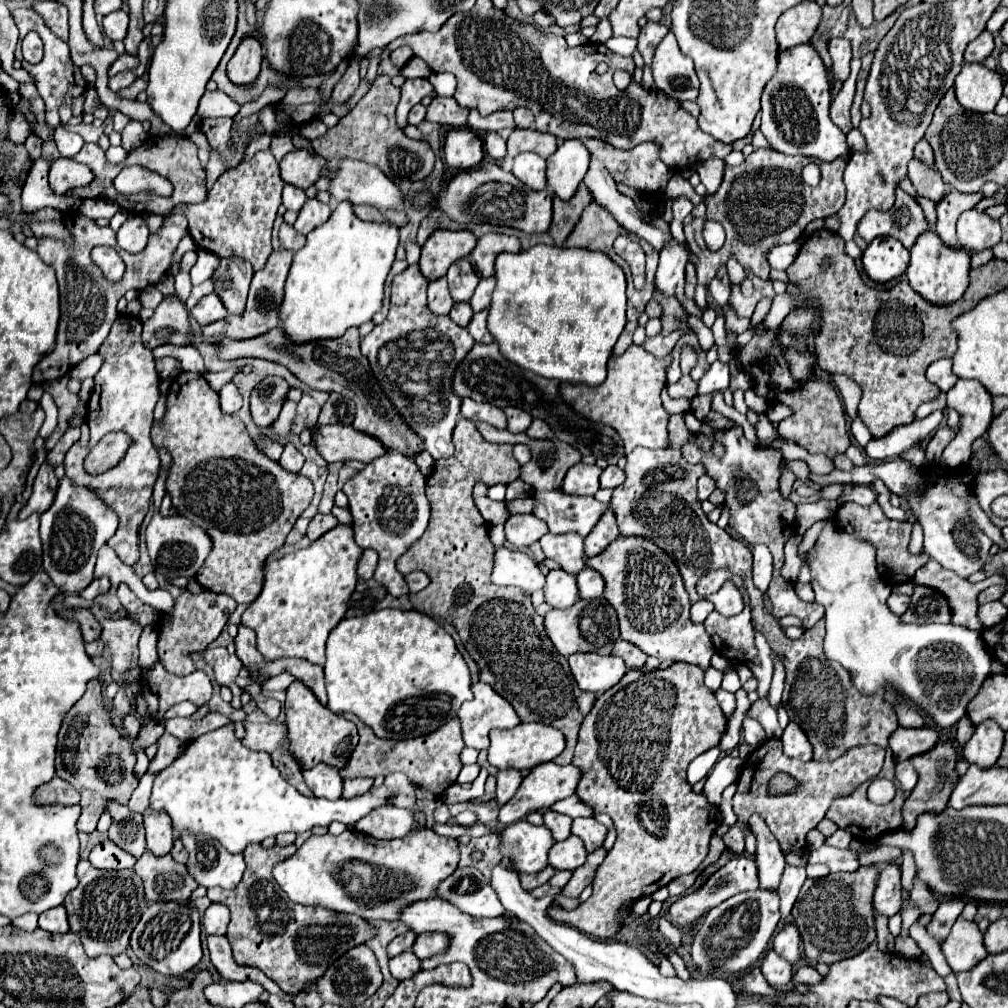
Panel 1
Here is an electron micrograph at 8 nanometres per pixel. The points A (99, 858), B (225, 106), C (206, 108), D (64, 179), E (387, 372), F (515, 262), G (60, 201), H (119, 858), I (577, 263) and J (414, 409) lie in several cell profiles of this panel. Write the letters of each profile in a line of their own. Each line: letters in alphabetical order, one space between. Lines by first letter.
A H
B C
D
E J
F I
G

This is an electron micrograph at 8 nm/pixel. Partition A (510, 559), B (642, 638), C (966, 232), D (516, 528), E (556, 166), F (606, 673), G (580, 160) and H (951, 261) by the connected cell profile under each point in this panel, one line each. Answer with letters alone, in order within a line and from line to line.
A
B
C
D
E G
F
H

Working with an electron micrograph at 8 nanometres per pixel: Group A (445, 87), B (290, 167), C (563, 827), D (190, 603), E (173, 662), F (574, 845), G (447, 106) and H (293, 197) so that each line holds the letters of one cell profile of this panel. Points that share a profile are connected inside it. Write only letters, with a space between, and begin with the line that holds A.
A
B
C
D E
F
G
H

